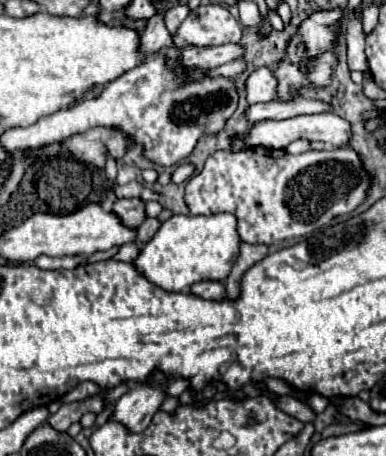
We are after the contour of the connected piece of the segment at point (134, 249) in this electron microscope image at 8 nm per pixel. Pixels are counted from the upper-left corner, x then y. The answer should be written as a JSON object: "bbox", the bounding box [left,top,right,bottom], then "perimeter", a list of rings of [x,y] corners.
{"bbox":[116,242,142,262],"perimeter":[[[138,242],[124,244],[124,246],[120,248],[120,252],[116,254],[116,260],[122,260],[122,262],[134,262],[136,256],[140,254],[140,250],[142,250],[142,244],[138,244]]]}

